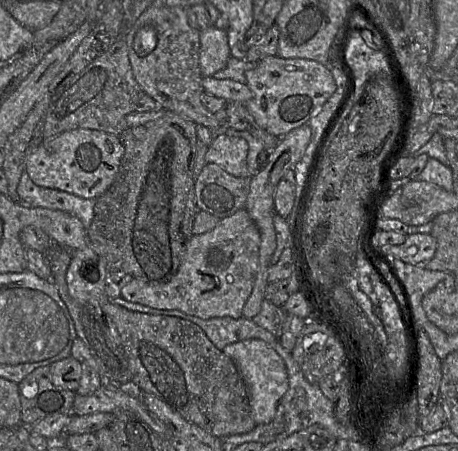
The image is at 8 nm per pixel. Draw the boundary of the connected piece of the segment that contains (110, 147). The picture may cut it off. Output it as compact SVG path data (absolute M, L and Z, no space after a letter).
M78 128L46 138L27 157L25 171L38 186L56 189L86 199L96 199L114 182L124 155L118 135Z

